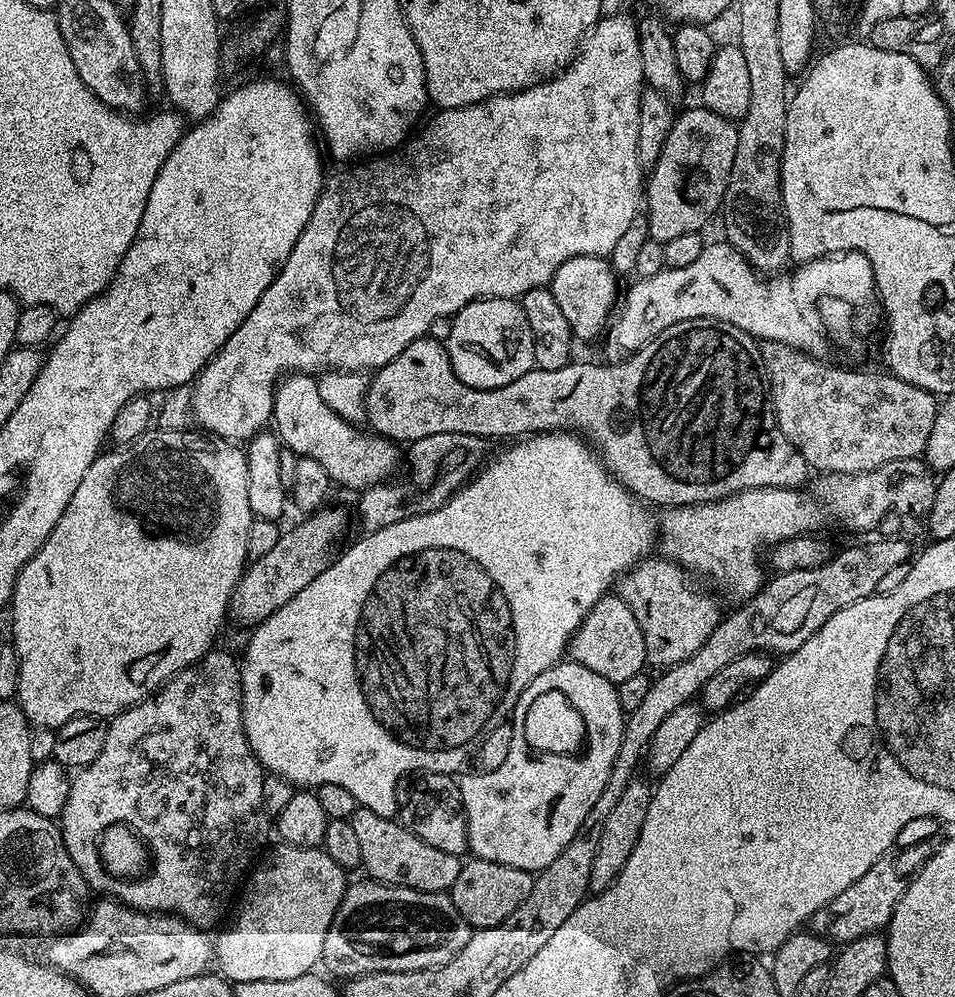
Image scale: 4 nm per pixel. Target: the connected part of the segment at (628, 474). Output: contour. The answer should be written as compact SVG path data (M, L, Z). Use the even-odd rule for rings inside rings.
M687 320L678 322L662 334L658 334L646 346L632 353L623 362L603 362L604 364L576 364L569 362L562 370L542 370L535 367L531 372L522 374L522 378L514 378L514 382L506 382L501 388L471 388L466 386L454 374L454 366L450 366L448 349L433 338L421 338L410 342L398 358L391 360L386 366L375 369L374 375L368 380L368 393L364 403L364 414L371 431L377 436L384 436L393 442L411 442L418 438L426 438L430 434L470 434L487 438L487 436L512 436L508 438L524 438L529 434L542 432L558 432L567 430L579 434L589 445L594 446L599 459L605 468L619 480L623 488L627 488L633 496L649 505L660 504L664 508L677 508L687 504L708 504L712 500L721 500L733 496L735 492L743 492L746 488L800 488L804 479L810 475L807 462L798 454L796 447L782 434L776 424L776 413L772 410L772 402L768 394L768 375L762 362L760 345L750 334L738 330L738 326L730 326L721 320Z

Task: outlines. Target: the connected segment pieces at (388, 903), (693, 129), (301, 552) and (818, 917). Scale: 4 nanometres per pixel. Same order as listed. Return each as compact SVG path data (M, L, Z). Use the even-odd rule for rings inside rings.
M364 878L361 884L349 883L344 891L330 930L326 930L326 942L322 942L322 968L339 978L378 970L437 968L450 962L470 942L473 931L458 914L451 895L398 888Z
M703 106L681 111L658 162L646 176L648 239L665 244L682 234L703 233L708 219L721 211L737 150L738 127L733 121Z
M321 507L319 510L305 515L301 524L292 529L281 531L278 543L262 558L251 561L245 567L244 574L232 591L230 616L240 624L255 626L265 620L274 610L286 606L298 590L310 586L322 570L326 570L334 559L332 543L344 532L348 524L348 516L340 508Z
M924 840L921 844L908 844L905 848L893 846L889 852L882 854L862 878L858 878L838 898L834 898L826 906L822 906L812 915L810 921L811 931L818 936L823 936L829 942L843 946L854 942L863 936L880 934L887 929L890 918L910 882L926 866L926 862L936 852L937 841ZM837 940L837 941L836 941Z

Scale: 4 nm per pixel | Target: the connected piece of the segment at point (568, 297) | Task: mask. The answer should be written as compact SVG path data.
M579 256L558 266L550 287L554 302L558 302L566 322L570 322L570 330L577 341L592 340L607 329L618 304L616 280L617 273L612 271L611 263L603 256Z

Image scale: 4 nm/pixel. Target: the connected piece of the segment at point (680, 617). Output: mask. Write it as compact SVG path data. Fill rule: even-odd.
M663 558L652 559L641 560L635 568L619 577L618 594L622 602L630 606L634 618L638 618L638 626L642 626L642 638L646 642L648 664L656 667L656 670L663 670L678 662L686 662L686 658L690 658L694 650L701 648L702 642L706 642L706 638L714 634L714 626L718 626L718 622L722 619L722 611L720 612L719 606L716 605L717 597L715 595L712 597L708 592L699 592L688 581L691 580L689 573L685 572L679 564Z

